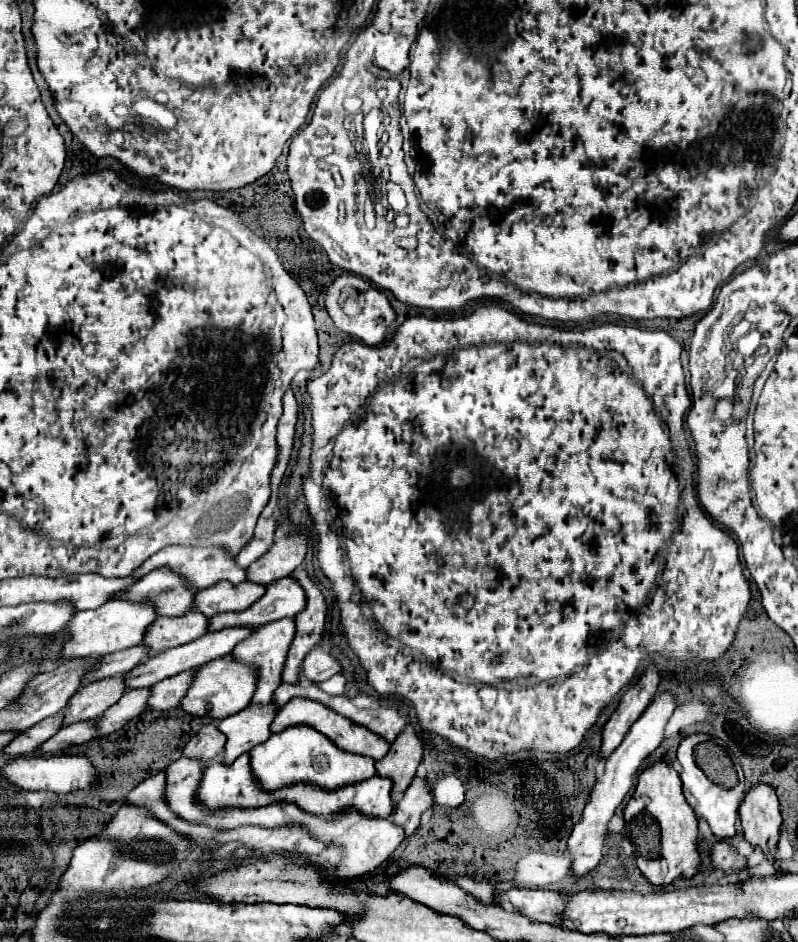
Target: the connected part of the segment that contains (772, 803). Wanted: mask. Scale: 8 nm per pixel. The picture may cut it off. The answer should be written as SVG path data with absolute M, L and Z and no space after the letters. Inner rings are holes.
M758 784L746 792L740 806L740 820L744 838L752 846L760 848L768 860L774 860L782 826L780 806L774 790L766 784Z

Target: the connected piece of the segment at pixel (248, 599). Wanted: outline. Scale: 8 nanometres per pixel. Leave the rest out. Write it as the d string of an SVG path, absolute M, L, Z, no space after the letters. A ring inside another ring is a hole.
M218 582L216 586L210 586L208 590L200 590L194 594L192 612L200 612L206 618L220 612L240 612L250 608L264 592L266 588L254 582Z

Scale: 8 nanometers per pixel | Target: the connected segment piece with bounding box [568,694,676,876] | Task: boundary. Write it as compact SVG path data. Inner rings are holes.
M670 694L656 696L652 700L652 706L648 706L644 710L644 714L638 718L638 722L634 722L634 726L626 734L624 742L604 762L604 772L602 772L602 776L598 778L598 782L592 790L592 796L590 796L586 808L584 808L582 820L574 826L572 836L568 840L568 846L572 850L572 872L574 872L574 876L586 876L602 860L604 836L608 832L608 820L616 812L616 808L620 806L626 792L634 786L634 778L636 778L636 772L638 772L640 764L660 746L660 742L664 738L664 726L668 722L668 718L672 716L674 708L676 708L674 696L670 696Z

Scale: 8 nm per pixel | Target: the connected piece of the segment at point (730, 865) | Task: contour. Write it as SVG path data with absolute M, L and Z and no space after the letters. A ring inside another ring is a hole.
M722 840L722 842L716 844L716 848L712 850L710 858L712 858L712 864L716 868L726 870L726 872L732 872L734 870L734 874L742 872L742 868L746 866L746 858L740 856L726 840Z

